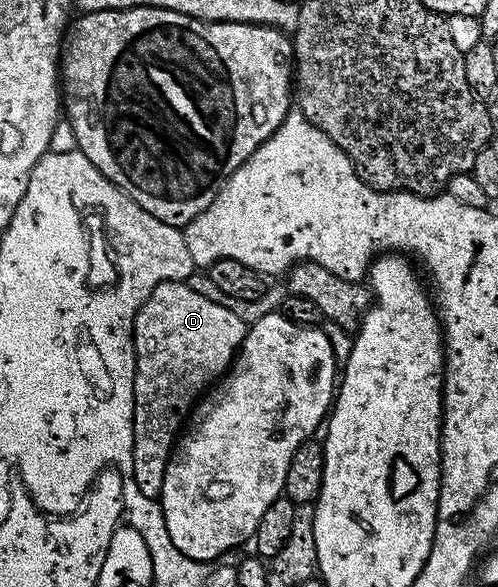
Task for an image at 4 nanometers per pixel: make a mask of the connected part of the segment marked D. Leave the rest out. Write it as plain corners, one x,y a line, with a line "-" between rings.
167,281
155,285
155,289
151,293
151,297
147,297
147,301
143,301
143,305
139,309
139,313
135,317
135,325
133,326
133,340
135,341
135,401
133,402
133,476
135,477
135,485
139,485
139,493
143,493
143,497
148,499
160,500
161,490
163,489
163,477
167,473
167,465
169,459
173,456
173,449
179,439
179,432
186,426
187,420
195,406
195,404
206,394
207,389
212,388
228,372
233,366
233,360
237,357
237,352
241,349
241,342
245,339
247,324
244,323
239,316
231,309
225,308
215,301
208,300
203,294
197,293
191,289
185,281
176,283
175,281

